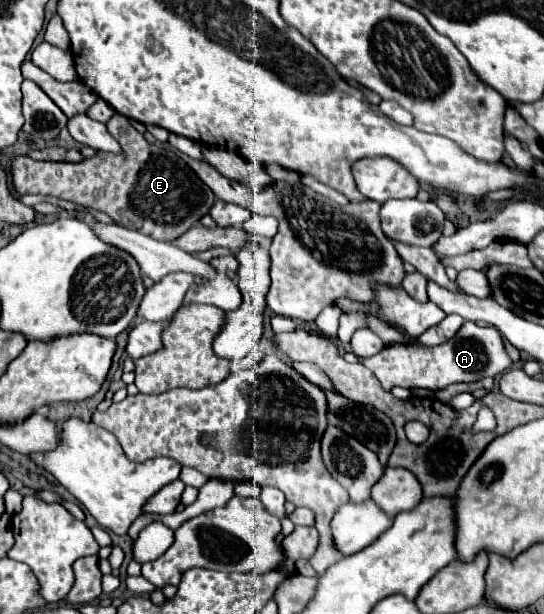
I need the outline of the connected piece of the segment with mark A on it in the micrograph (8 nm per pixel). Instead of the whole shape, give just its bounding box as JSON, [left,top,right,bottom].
[361,321,511,391]

